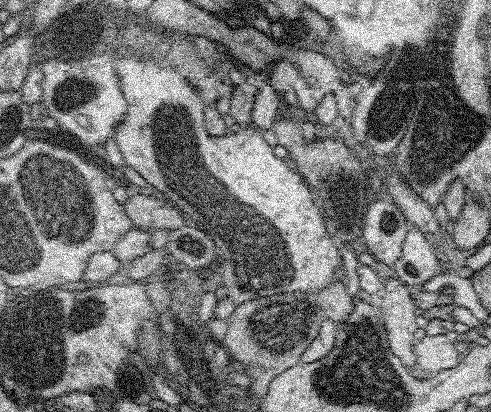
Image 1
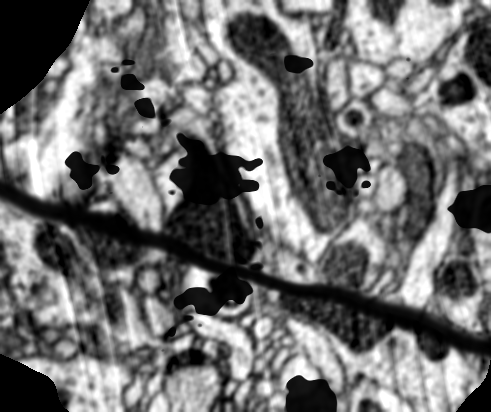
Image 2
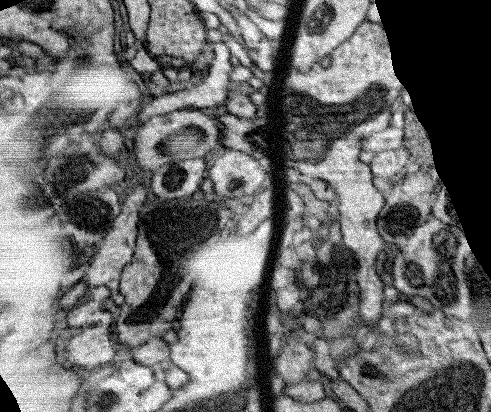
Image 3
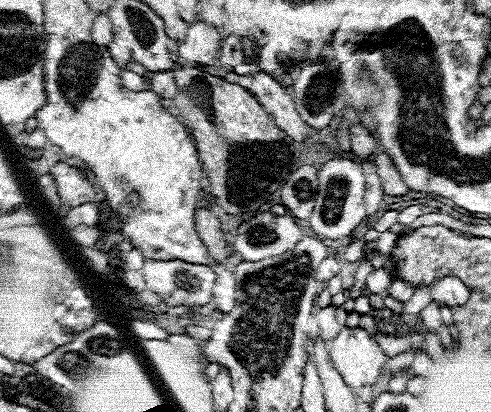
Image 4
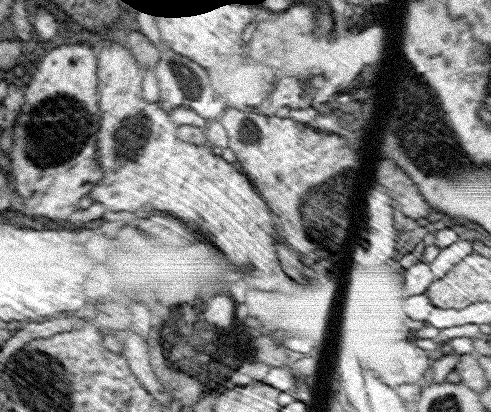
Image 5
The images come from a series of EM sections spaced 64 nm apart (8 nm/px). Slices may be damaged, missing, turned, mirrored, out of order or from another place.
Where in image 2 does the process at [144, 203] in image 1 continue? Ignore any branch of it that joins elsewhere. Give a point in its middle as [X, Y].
[336, 93]

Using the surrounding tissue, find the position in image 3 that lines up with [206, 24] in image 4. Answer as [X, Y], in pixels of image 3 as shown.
[61, 352]

